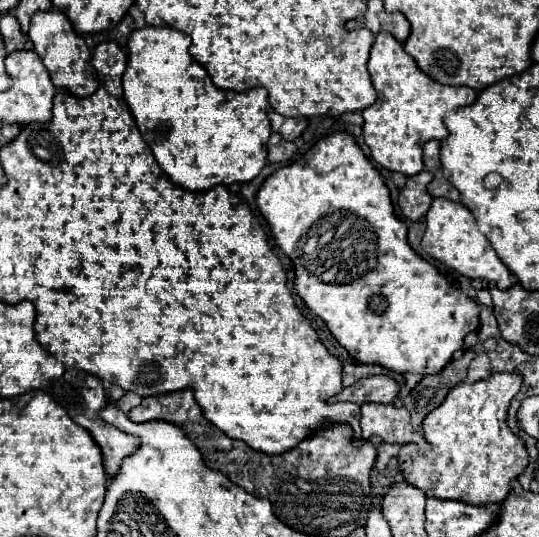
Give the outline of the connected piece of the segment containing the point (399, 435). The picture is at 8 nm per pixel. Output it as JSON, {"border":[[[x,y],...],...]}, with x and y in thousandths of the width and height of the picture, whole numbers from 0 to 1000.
{"border":[[[672,752],[668,793],[675,819],[705,812],[724,827],[757,827],[768,819],[772,804],[761,790],[757,764],[727,752]]]}

